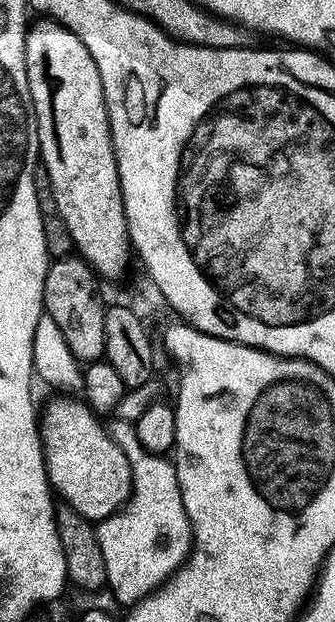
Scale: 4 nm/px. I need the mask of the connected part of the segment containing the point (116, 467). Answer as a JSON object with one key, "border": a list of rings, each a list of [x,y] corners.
{"border":[[[55,398],[41,410],[41,437],[43,462],[47,465],[47,481],[66,505],[71,506],[92,524],[98,524],[110,514],[115,514],[131,496],[131,469],[125,452],[114,437],[103,431],[100,419],[88,408],[87,403],[75,398]]]}

